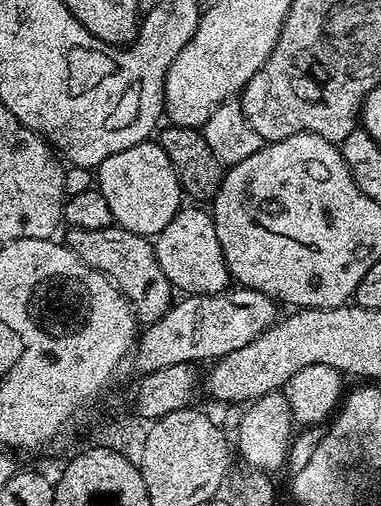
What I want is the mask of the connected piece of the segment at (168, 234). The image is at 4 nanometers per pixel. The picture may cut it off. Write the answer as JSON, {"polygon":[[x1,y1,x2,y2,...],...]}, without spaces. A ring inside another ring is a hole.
{"polygon":[[199,205,187,206,180,206,179,212,173,217,173,221,169,221,169,225,165,225,165,229,161,229,161,233,154,236,153,242,157,261,176,292,183,291,179,293,184,296,219,295,232,286,233,280,227,268,225,257,221,253,221,243,217,241,217,229,212,212,210,210,202,211,204,208]]}

